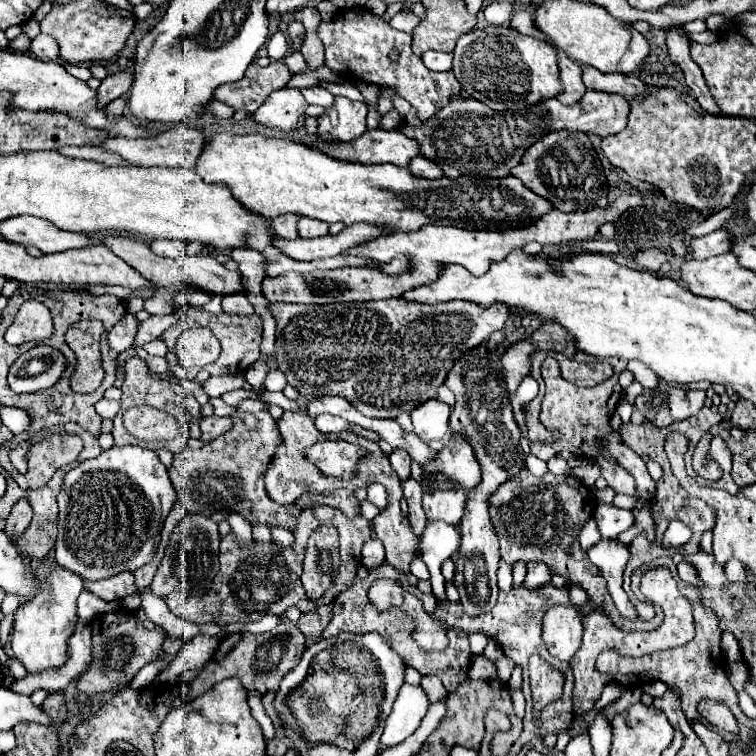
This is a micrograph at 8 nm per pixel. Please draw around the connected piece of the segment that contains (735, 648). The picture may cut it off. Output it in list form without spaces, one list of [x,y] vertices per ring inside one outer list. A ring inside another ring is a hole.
[[[724,631],[720,639],[721,651],[725,661],[739,661],[741,659],[741,647],[739,641],[733,637],[730,631]]]

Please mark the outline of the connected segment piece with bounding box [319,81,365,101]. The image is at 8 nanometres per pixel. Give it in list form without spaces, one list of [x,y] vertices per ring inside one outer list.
[[[345,81],[345,83],[341,83],[341,85],[335,85],[335,83],[319,83],[321,87],[325,87],[327,91],[331,91],[333,95],[343,95],[343,97],[349,97],[349,99],[353,99],[353,101],[365,101],[365,97],[361,95],[361,91],[353,85],[353,83],[349,83],[349,81]]]

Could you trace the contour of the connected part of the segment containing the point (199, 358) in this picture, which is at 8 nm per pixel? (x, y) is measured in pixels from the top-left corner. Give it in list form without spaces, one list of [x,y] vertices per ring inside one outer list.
[[[209,327],[187,329],[177,341],[177,359],[187,369],[212,364],[218,359],[220,351],[220,343]]]

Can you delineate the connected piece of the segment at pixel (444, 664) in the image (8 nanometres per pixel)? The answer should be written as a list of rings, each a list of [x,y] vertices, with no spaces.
[[[355,579],[353,585],[343,591],[335,601],[333,601],[333,617],[329,621],[329,625],[323,629],[323,637],[329,639],[329,637],[335,637],[337,633],[341,631],[347,631],[347,633],[359,633],[363,635],[365,631],[375,631],[379,633],[383,639],[387,639],[387,643],[401,655],[403,663],[407,667],[413,667],[417,669],[421,675],[437,675],[445,689],[447,691],[455,691],[465,679],[467,679],[467,671],[473,663],[473,653],[469,649],[469,639],[467,639],[467,633],[465,631],[457,631],[457,629],[451,629],[449,631],[449,647],[445,651],[437,651],[437,653],[431,653],[431,651],[425,651],[421,649],[415,639],[411,637],[411,631],[413,631],[413,625],[409,621],[409,617],[405,615],[399,615],[395,611],[377,611],[375,607],[371,607],[369,599],[367,599],[367,591],[369,591],[371,583],[369,579]]]

